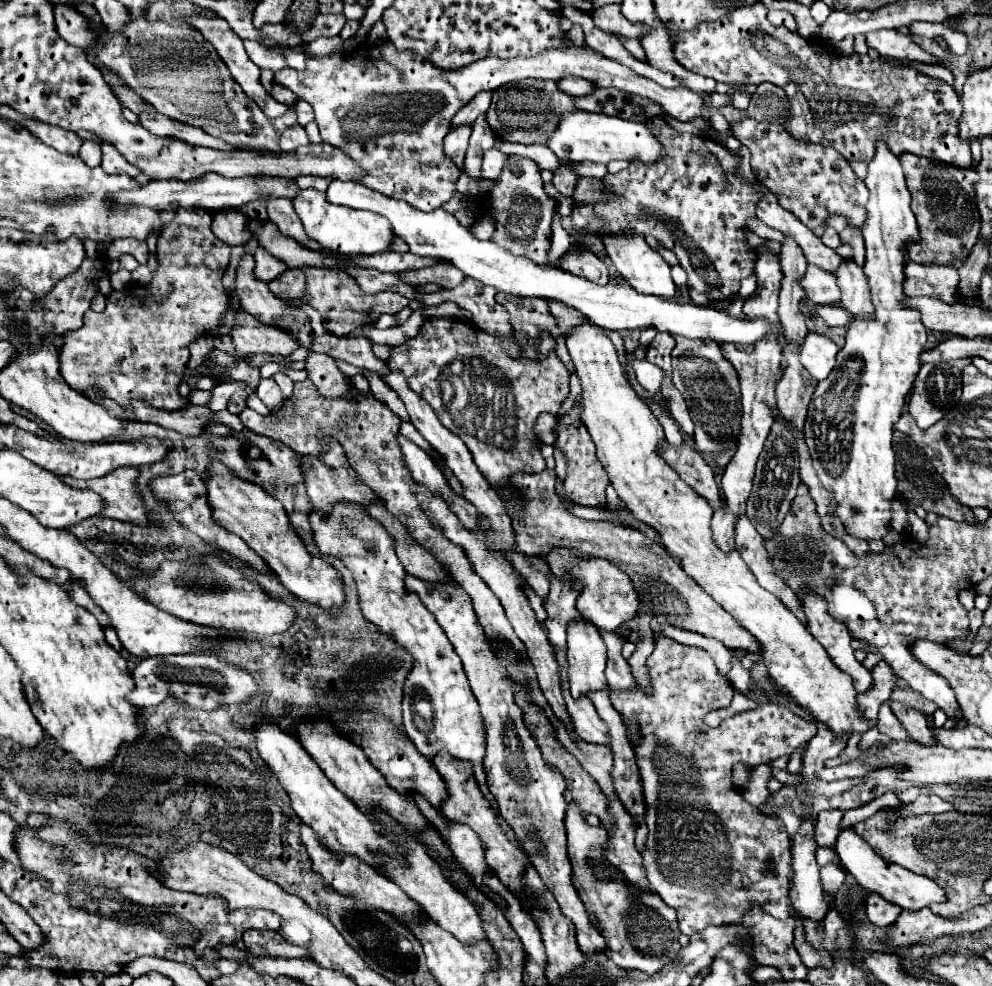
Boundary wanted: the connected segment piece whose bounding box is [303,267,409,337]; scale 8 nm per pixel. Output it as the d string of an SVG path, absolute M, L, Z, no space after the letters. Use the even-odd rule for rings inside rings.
M303 269L307 275L307 297L303 301L307 301L309 305L313 305L323 319L327 319L327 329L333 335L349 335L351 331L367 325L367 323L375 323L383 313L399 313L401 309L405 309L409 305L409 301L395 293L395 295L387 295L387 293L363 293L359 283L351 276L343 271L335 271L329 269ZM387 307L397 307L397 311L391 311Z

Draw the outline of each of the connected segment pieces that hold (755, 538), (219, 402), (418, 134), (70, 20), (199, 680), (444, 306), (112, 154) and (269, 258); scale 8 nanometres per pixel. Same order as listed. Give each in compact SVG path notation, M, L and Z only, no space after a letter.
M745 515L739 517L735 527L735 547L741 553L741 559L751 569L751 573L757 577L757 583L763 589L771 591L791 613L797 615L797 619L803 625L807 625L807 615L803 611L799 597L795 597L793 589L775 573L775 567L771 561L773 557L765 549L763 537L755 531L755 527L751 525L751 521L747 521Z
M235 381L235 383L219 383L219 385L213 389L209 409L215 411L215 413L227 409L229 397L231 397L235 391L239 391L239 389L247 389L247 385L245 385L245 383L239 383L239 381Z
M389 41L381 45L361 45L355 55L343 57L343 53L333 53L329 57L319 59L307 59L305 71L295 71L291 67L285 67L277 71L275 83L291 89L299 99L311 103L315 111L315 121L321 131L321 139L343 149L351 159L359 161L363 169L367 171L365 177L359 179L359 183L377 189L381 193L387 193L387 197L397 197L401 201L407 201L409 205L415 205L423 211L439 209L443 203L447 203L453 193L457 191L457 179L461 175L451 161L447 161L443 153L443 137L449 133L451 117L471 101L481 91L493 91L497 87L523 81L527 77L533 79L551 79L561 81L569 75L583 77L587 81L595 81L597 87L615 87L625 93L647 97L663 107L665 113L679 121L691 121L697 115L701 115L703 99L693 93L687 87L679 89L665 89L657 85L651 79L645 79L631 71L629 67L615 63L611 59L605 59L601 53L595 53L593 49L547 49L547 53L541 53L539 57L513 57L511 61L503 61L499 57L485 57L483 61L475 61L469 67L457 69L457 71L443 71L435 69L429 61L423 61L417 53L411 51L397 51Z
M53 5L53 11L59 37L75 47L87 49L87 21L83 21L83 15L71 5Z
M189 653L189 655L169 655L143 659L131 673L135 687L129 691L127 701L135 707L159 705L167 695L177 695L181 701L197 709L215 709L219 703L241 703L255 695L257 683L253 677L237 665L221 663L209 653Z
M447 301L438 306L425 307L423 315L425 315L425 319L431 317L455 317L459 310L460 308L456 303Z
M103 143L101 149L103 149L103 163L101 163L101 169L103 169L105 173L127 173L129 177L139 175L139 171L137 171L133 165L129 165L129 163L125 161L125 157L123 157L113 145Z
M257 249L255 253L255 279L269 283L275 277L279 277L283 271L287 269L287 265L279 259L275 259L273 255L269 255L265 249Z

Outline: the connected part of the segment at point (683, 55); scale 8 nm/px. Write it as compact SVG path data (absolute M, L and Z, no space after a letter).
M757 1L751 7L735 9L723 19L705 21L703 25L699 25L699 29L695 29L695 33L679 35L673 55L689 71L703 77L713 77L717 83L739 87L741 79L745 79L743 83L759 85L763 81L769 81L783 87L793 103L793 117L785 123L785 129L793 137L799 137L803 141L837 149L839 153L843 153L847 161L869 163L875 155L877 141L883 139L889 151L895 155L915 153L919 157L941 159L949 165L971 167L969 145L959 137L961 101L951 85L921 75L911 67L889 65L883 63L881 59L873 61L867 55L839 57L839 53L831 49L817 49L817 45L807 43L799 33L791 33L785 27L771 25L767 21L767 9L761 1Z

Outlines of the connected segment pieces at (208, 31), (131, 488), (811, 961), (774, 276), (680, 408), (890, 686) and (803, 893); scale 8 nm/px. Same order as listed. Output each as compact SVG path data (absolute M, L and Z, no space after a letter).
M195 17L195 29L199 29L199 31L203 33L203 37L217 49L219 57L221 57L221 59L225 61L225 65L229 67L233 79L235 79L235 81L241 85L241 89L261 107L261 111L263 111L267 117L275 119L275 117L281 117L281 115L285 115L285 113L289 111L287 105L277 103L277 101L263 89L263 85L259 83L259 73L261 73L259 67L247 57L247 51L245 51L245 47L243 47L243 41L229 29L227 21L223 21L221 17L219 17L219 21L211 21L211 17Z
M119 467L103 477L89 481L73 481L75 489L91 489L103 499L103 517L111 517L117 521L145 525L145 509L135 489L135 479L139 471L135 467Z
M797 921L797 927L795 927L795 949L799 951L801 955L801 961L807 969L815 969L815 967L823 967L823 969L829 969L833 965L833 957L829 953L823 953L823 951L817 951L817 949L811 949L805 945L805 937L803 937L803 925L801 921Z
M759 249L759 261L755 263L755 277L757 277L757 295L745 301L743 313L747 317L771 317L771 321L777 321L781 269L779 259L771 251Z
M663 393L663 395L665 395L665 399L669 401L669 411L671 411L673 419L679 423L681 431L683 431L687 437L691 437L691 435L693 435L693 421L691 421L691 417L689 417L689 411L687 411L687 405L685 405L681 393Z
M879 661L873 669L871 669L871 675L873 675L873 685L859 693L859 705L863 705L863 713L867 713L867 717L877 719L877 711L879 707L889 701L893 689L895 689L895 683L897 683L897 675L891 671L891 667L885 663L885 661Z
M801 823L799 833L795 835L791 855L793 855L793 877L791 877L791 903L797 913L811 919L823 919L827 903L823 899L823 887L819 877L819 865L815 861L815 839L813 823Z

